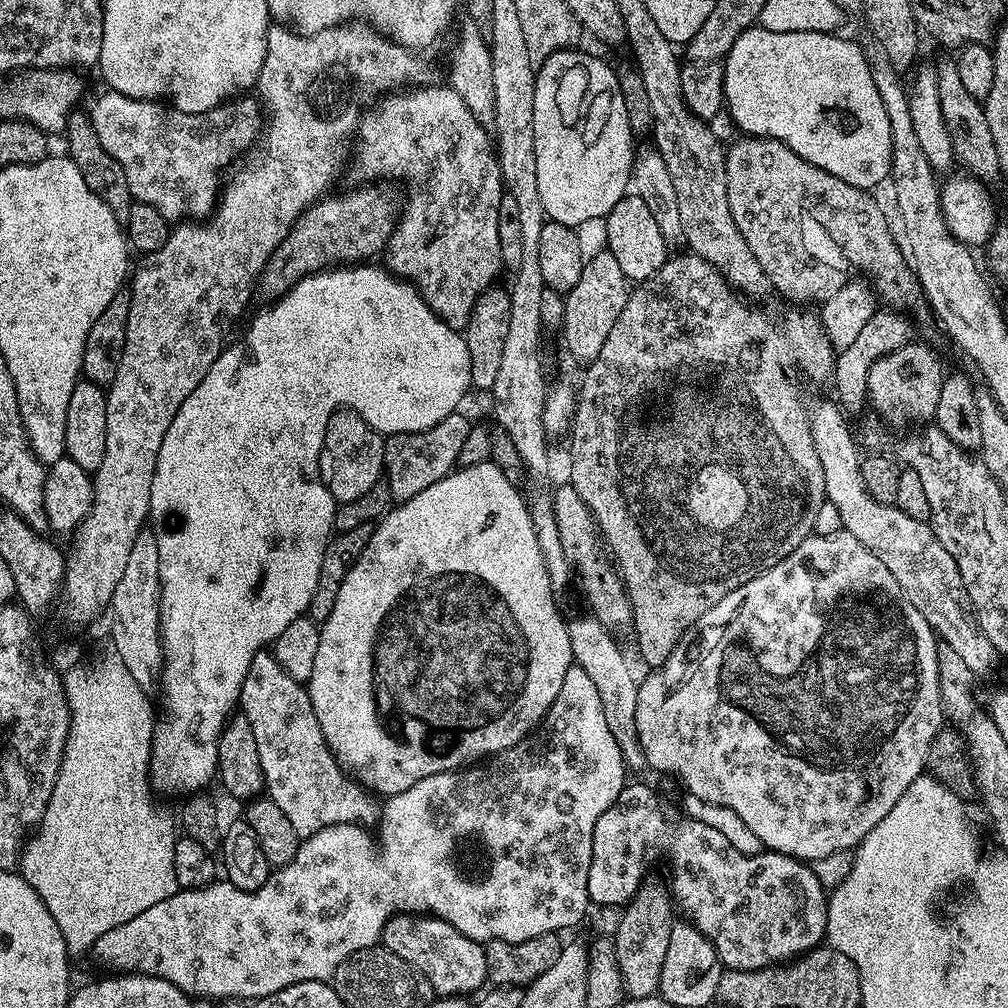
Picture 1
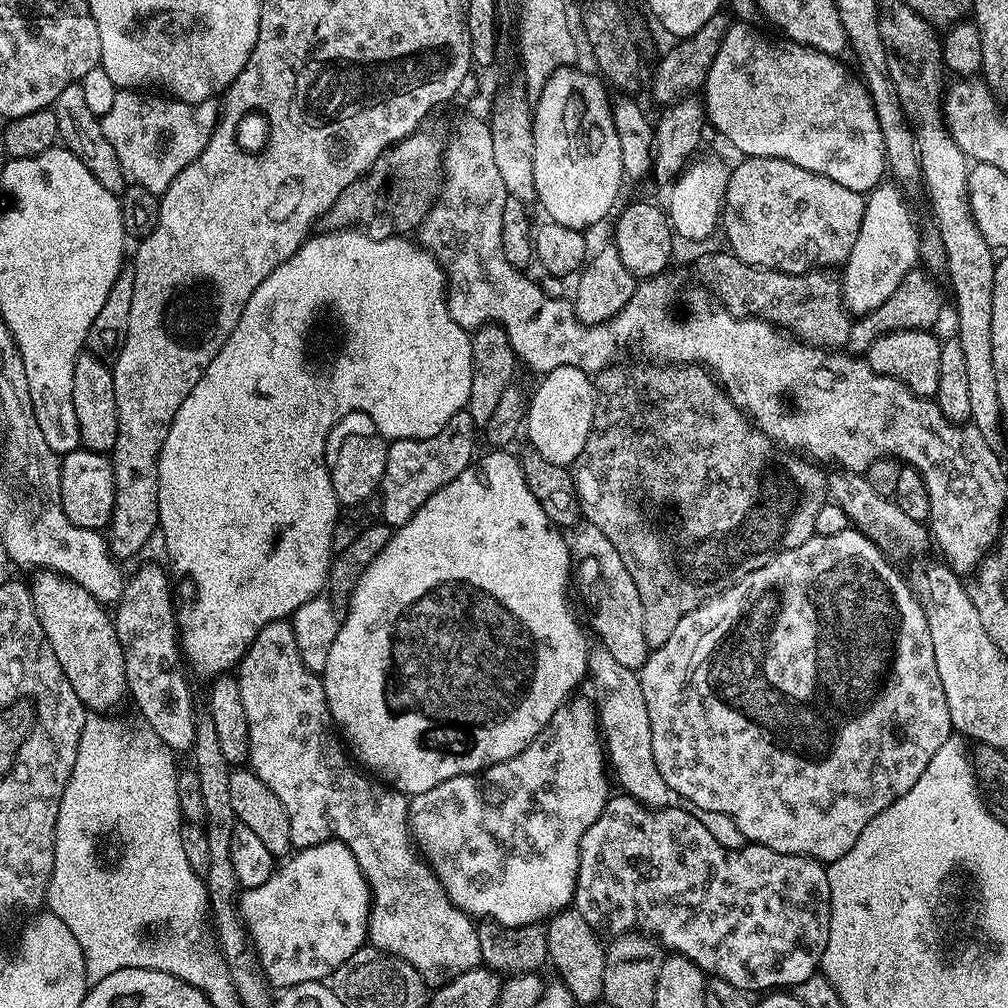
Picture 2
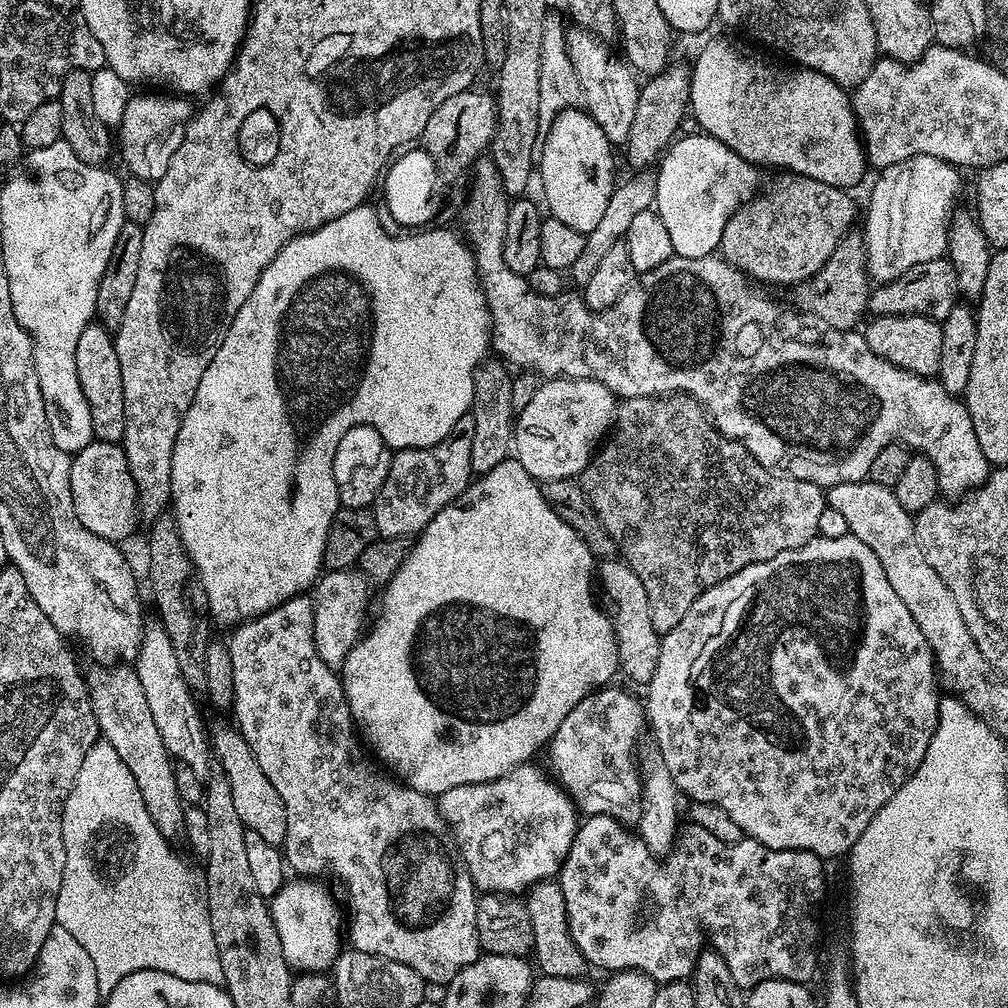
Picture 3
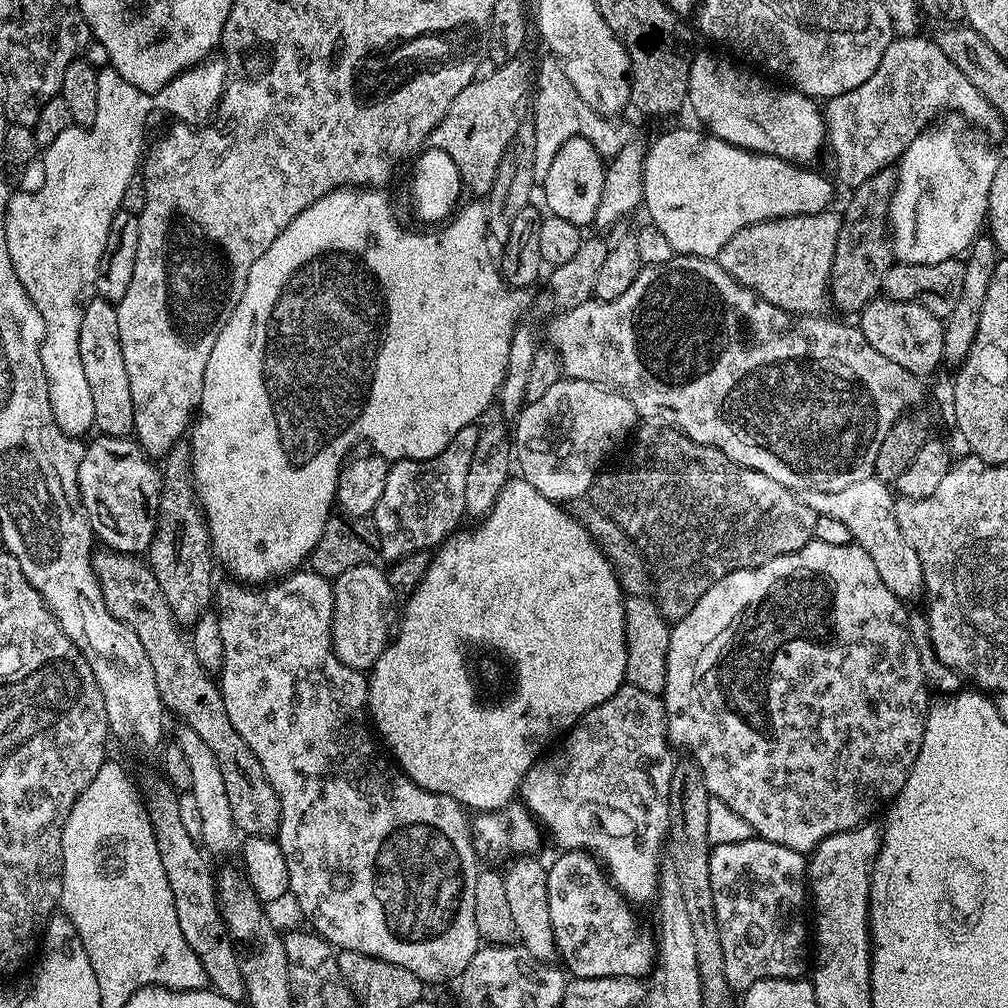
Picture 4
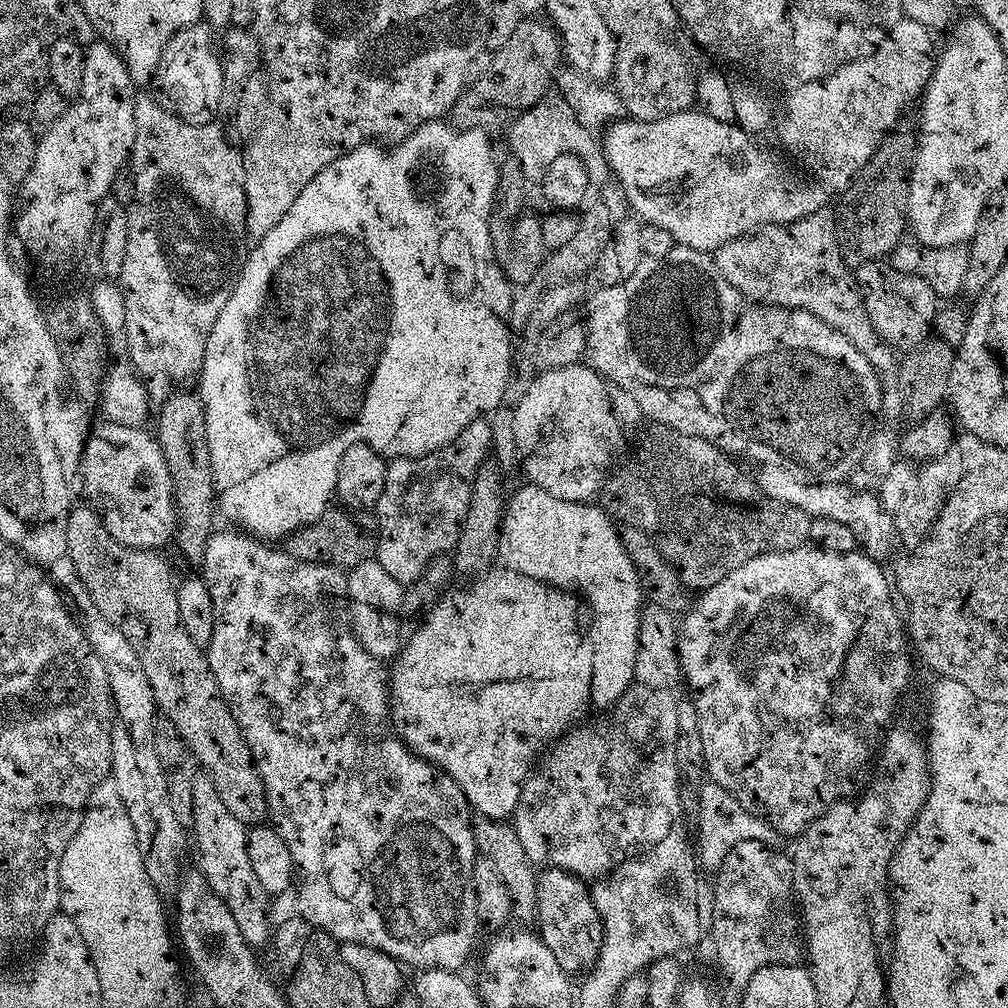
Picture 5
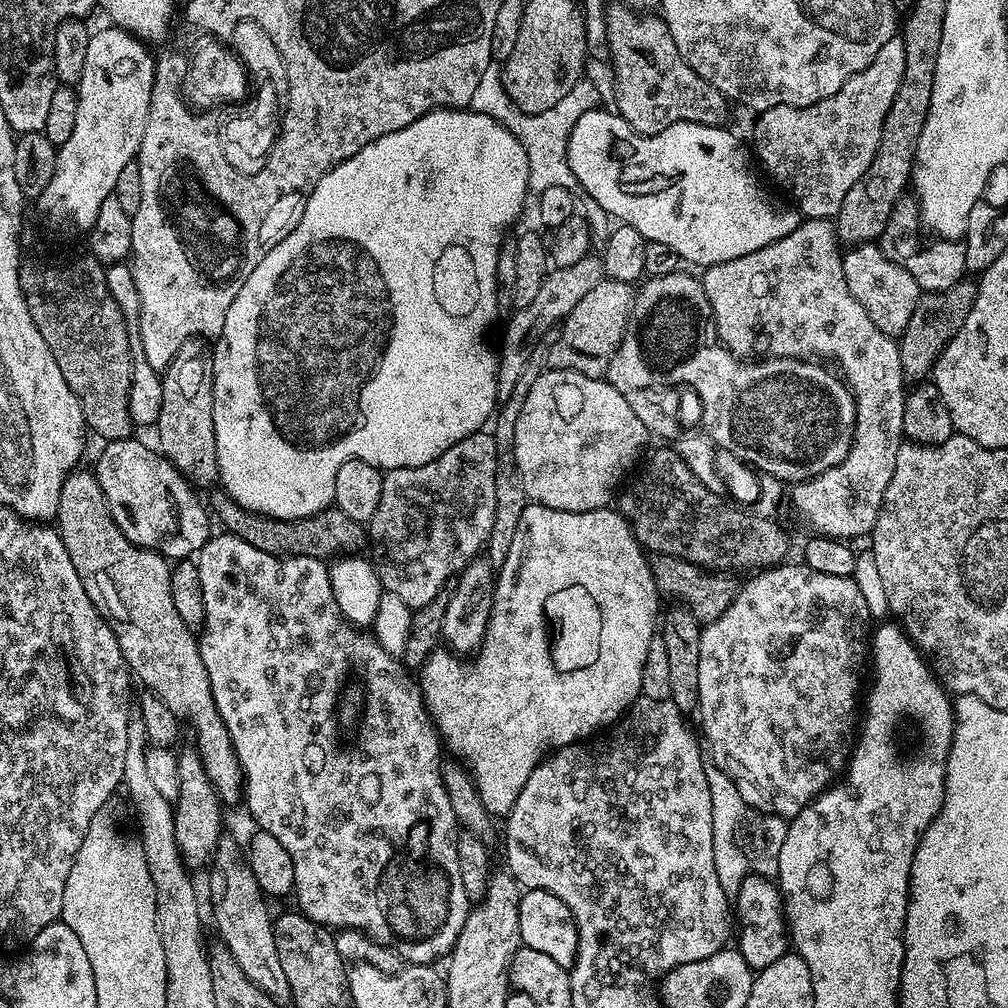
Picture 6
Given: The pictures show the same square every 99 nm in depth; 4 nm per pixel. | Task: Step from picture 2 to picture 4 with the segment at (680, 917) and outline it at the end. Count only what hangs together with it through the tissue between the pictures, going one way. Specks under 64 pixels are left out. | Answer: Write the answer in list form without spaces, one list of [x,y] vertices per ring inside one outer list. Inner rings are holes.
[[[759,838],[715,845],[709,854],[715,917],[724,951],[729,989],[743,990],[759,980],[795,980],[810,968],[810,885],[805,853]],[[564,850],[561,856],[557,858],[548,868],[548,909],[550,910],[550,926],[554,930],[554,938],[556,939],[556,951],[559,959],[562,961],[563,967],[575,979],[582,978],[606,978],[607,976],[634,976],[644,978],[653,971],[654,965],[657,963],[657,945],[654,943],[654,936],[647,932],[646,929],[640,928],[640,924],[636,921],[636,916],[632,913],[633,905],[625,900],[619,892],[612,886],[611,880],[608,879],[603,867],[598,863],[595,855],[589,854],[584,850]]]

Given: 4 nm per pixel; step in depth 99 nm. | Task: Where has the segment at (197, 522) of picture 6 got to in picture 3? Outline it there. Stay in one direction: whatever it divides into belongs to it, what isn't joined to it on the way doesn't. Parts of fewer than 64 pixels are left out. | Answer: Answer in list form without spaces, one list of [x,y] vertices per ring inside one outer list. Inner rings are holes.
[[[93,439],[92,443],[73,455],[70,466],[70,494],[74,498],[74,514],[78,514],[78,522],[82,522],[82,526],[86,526],[90,534],[98,534],[98,538],[121,542],[120,540],[126,539],[135,530],[136,520],[138,521],[138,497],[128,459],[120,444]]]

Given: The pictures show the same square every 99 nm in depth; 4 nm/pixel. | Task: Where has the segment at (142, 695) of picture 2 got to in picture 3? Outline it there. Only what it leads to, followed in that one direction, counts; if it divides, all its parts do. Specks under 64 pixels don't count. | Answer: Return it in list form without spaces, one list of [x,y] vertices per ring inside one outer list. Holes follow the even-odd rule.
[[[159,622],[145,623],[140,634],[140,649],[136,651],[134,671],[138,674],[138,682],[142,682],[142,690],[146,694],[146,702],[150,705],[150,715],[154,718],[154,726],[158,726],[158,734],[162,734],[162,746],[166,746],[169,756],[176,764],[184,764],[198,774],[209,771],[210,744],[206,739],[206,726],[200,722],[200,714],[192,702],[194,693],[188,683],[180,677],[178,654],[174,654],[174,646],[170,646],[170,634],[166,634],[164,625]]]

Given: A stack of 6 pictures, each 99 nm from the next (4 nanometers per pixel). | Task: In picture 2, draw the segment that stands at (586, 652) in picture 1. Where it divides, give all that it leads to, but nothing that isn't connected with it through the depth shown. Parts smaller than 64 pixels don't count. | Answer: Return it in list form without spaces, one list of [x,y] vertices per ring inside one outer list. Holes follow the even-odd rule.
[[[596,646],[590,652],[587,679],[592,680],[591,695],[596,705],[606,760],[615,783],[617,780],[627,795],[648,808],[655,810],[673,807],[674,794],[670,786],[666,786],[666,778],[662,778],[658,762],[654,762],[654,742],[650,740],[650,716],[646,714],[646,698],[642,698],[637,669],[622,666],[610,655],[610,650]]]

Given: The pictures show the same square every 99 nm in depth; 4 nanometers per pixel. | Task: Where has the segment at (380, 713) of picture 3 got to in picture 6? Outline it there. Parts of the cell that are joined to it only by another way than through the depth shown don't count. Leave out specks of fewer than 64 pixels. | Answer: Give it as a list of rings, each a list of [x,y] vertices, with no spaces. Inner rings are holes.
[[[529,502],[522,510],[522,516],[518,518],[516,535],[519,539],[514,545],[514,551],[508,552],[504,563],[499,565],[496,592],[492,596],[492,613],[488,619],[484,641],[471,657],[472,664],[463,664],[459,655],[453,654],[447,647],[440,646],[429,654],[428,661],[418,670],[420,693],[424,696],[424,705],[428,708],[428,714],[441,741],[446,745],[447,751],[449,748],[452,751],[451,755],[463,761],[471,772],[472,781],[475,782],[478,794],[482,798],[484,811],[500,818],[507,817],[512,811],[514,802],[518,802],[518,794],[522,794],[522,786],[526,786],[526,778],[530,778],[536,765],[545,756],[555,752],[557,748],[566,748],[570,744],[595,737],[601,730],[615,724],[627,713],[628,707],[640,699],[646,650],[650,650],[650,642],[653,636],[657,635],[658,617],[662,612],[662,597],[656,589],[649,557],[636,541],[631,523],[625,520],[619,511],[607,506],[590,509],[589,512],[563,512]]]

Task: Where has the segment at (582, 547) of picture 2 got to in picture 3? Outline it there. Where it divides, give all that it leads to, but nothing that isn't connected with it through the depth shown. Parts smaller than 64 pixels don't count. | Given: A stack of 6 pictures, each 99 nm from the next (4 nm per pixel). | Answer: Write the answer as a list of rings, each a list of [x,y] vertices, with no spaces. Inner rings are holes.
[[[621,559],[605,561],[598,568],[598,584],[604,587],[604,596],[608,599],[612,629],[616,635],[619,671],[625,672],[634,683],[646,686],[654,678],[654,669],[658,666],[658,650],[661,633],[654,630],[650,622],[650,602],[646,602],[646,586],[638,578],[631,566]]]

